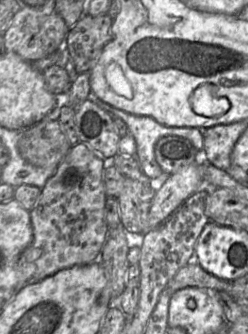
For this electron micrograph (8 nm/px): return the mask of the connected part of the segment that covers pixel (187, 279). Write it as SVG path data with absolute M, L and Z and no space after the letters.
M192 260L177 271L167 288L172 292L185 287L210 288L230 294L231 282L217 278L205 271L195 260Z

